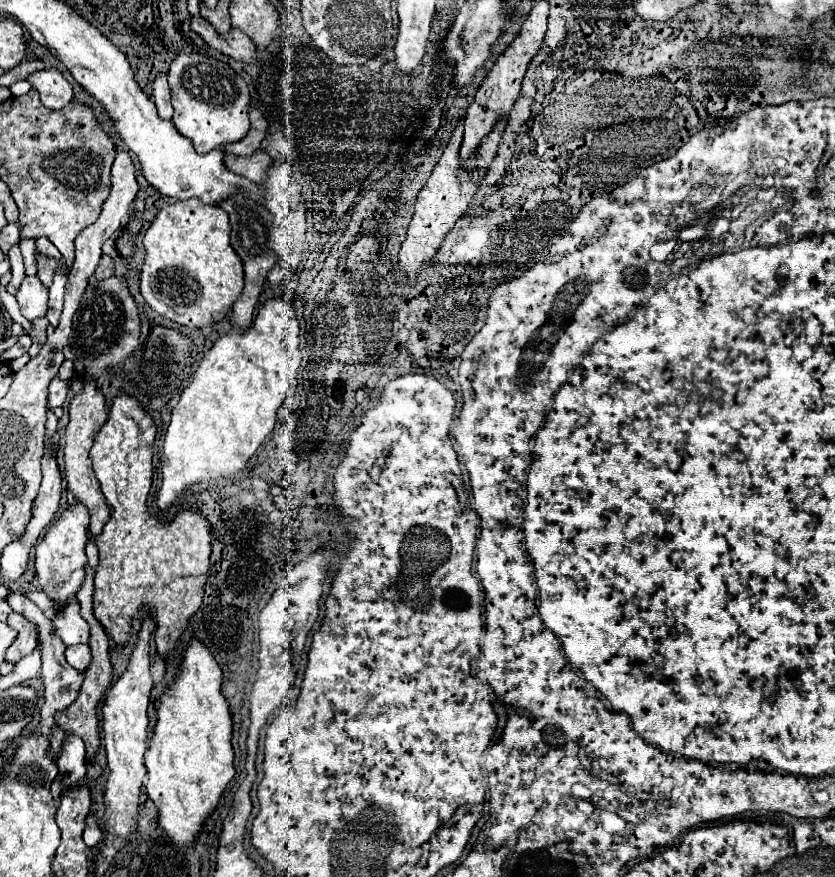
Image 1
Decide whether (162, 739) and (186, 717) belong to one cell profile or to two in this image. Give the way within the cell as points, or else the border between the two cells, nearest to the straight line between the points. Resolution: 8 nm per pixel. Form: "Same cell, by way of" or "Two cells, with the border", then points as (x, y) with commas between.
Same cell, by way of (170, 724)

